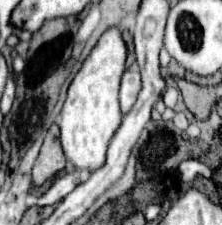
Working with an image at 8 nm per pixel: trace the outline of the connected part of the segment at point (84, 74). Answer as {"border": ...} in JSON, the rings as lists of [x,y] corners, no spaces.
{"border":[[[109,28],[93,48],[89,58],[83,62],[75,80],[71,82],[67,100],[59,116],[61,146],[69,162],[69,168],[89,170],[89,172],[103,168],[107,146],[121,124],[117,94],[119,94],[121,74],[125,72],[125,58],[127,58],[127,48],[123,44],[121,30]]]}

